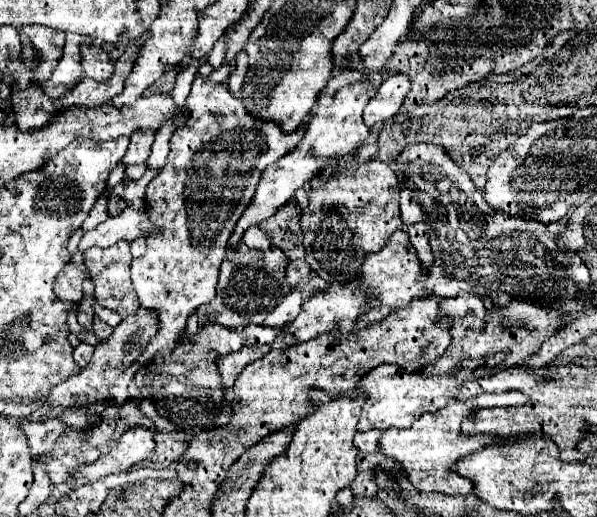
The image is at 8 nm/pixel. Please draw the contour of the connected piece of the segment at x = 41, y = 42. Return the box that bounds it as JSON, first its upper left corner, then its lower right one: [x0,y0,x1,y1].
[23,26,65,78]

